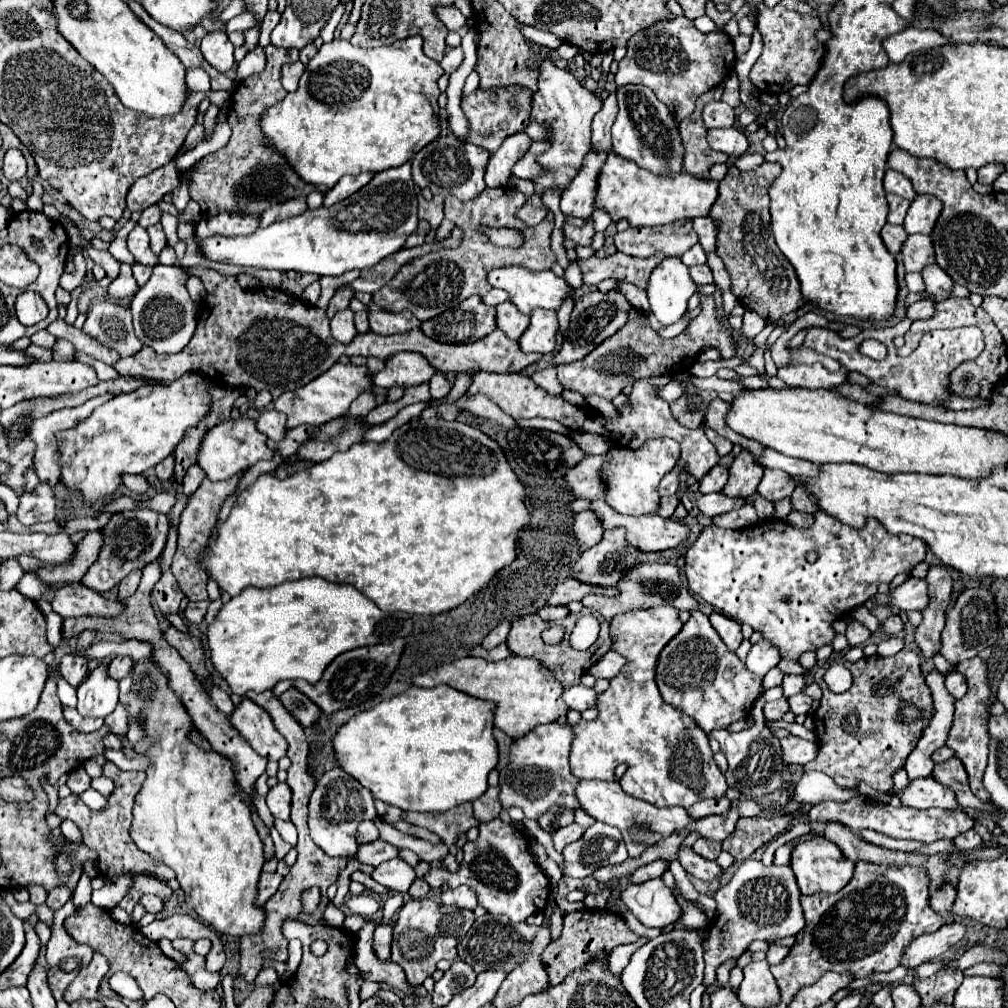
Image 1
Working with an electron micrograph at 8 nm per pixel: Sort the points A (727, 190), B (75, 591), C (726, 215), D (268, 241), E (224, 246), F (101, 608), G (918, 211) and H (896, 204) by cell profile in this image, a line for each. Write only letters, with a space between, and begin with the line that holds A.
A C
B F
D E
G
H

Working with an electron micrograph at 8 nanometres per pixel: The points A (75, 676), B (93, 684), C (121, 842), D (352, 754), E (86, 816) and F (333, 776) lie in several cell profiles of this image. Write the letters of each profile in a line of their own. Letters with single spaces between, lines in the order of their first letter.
A
B
C E
D
F

